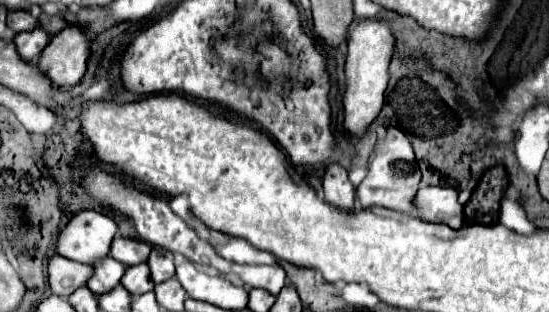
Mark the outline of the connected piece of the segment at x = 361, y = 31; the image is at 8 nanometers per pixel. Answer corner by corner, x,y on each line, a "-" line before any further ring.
357,18
355,30
349,34
349,52
345,60
345,92
343,92
343,128
351,136
363,136
371,122
379,116
383,106
383,92
389,82
389,62
393,58
395,38
391,26
385,18
381,20
363,20

